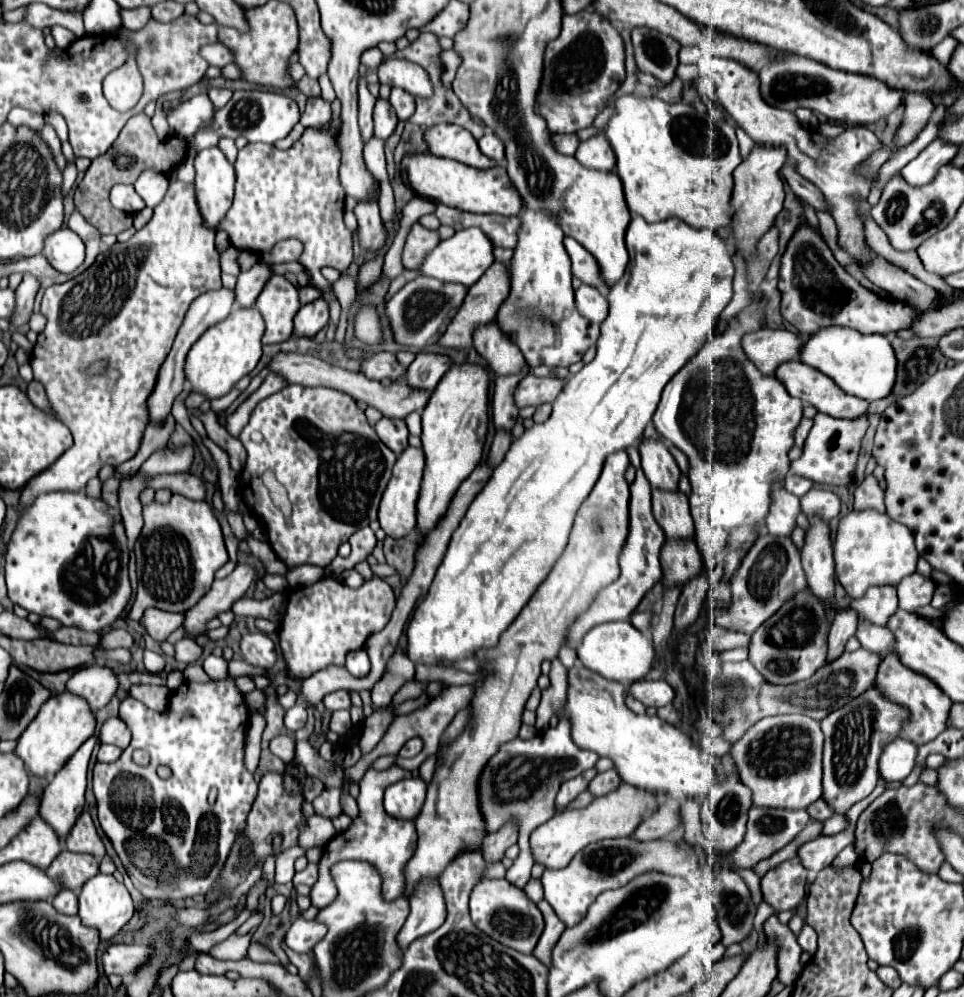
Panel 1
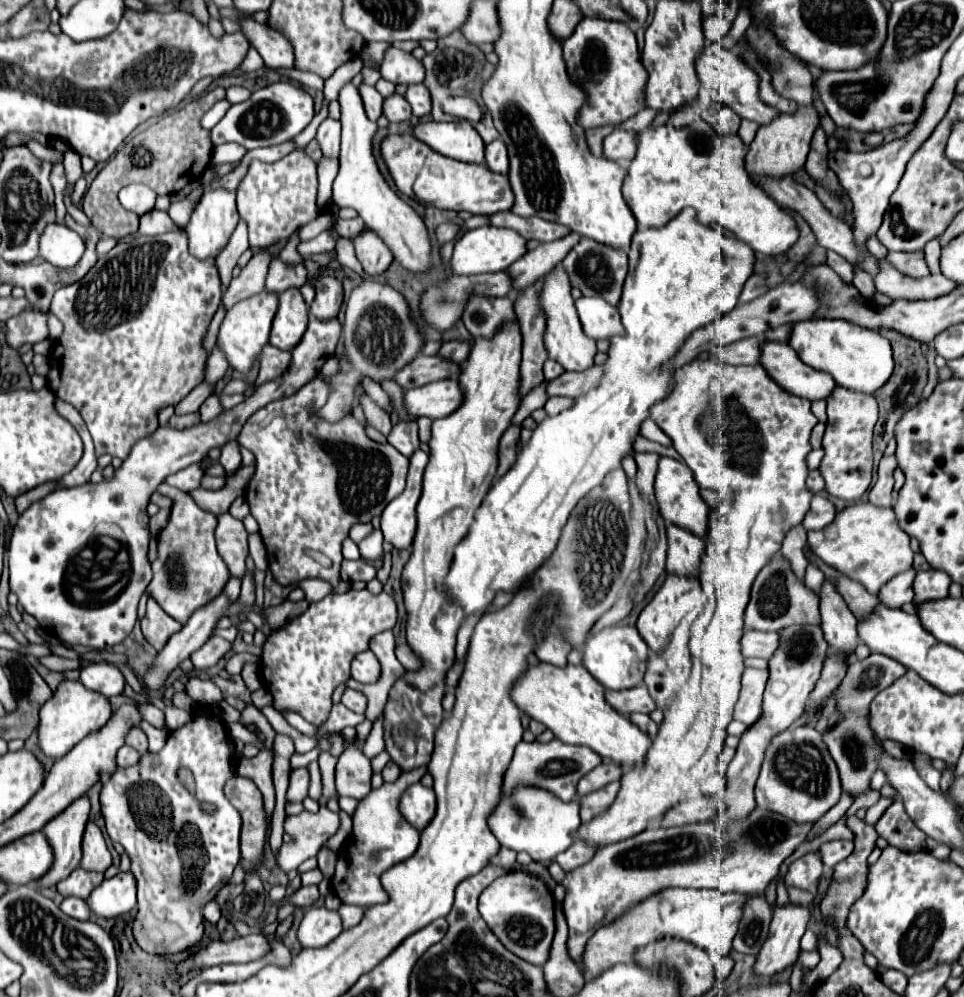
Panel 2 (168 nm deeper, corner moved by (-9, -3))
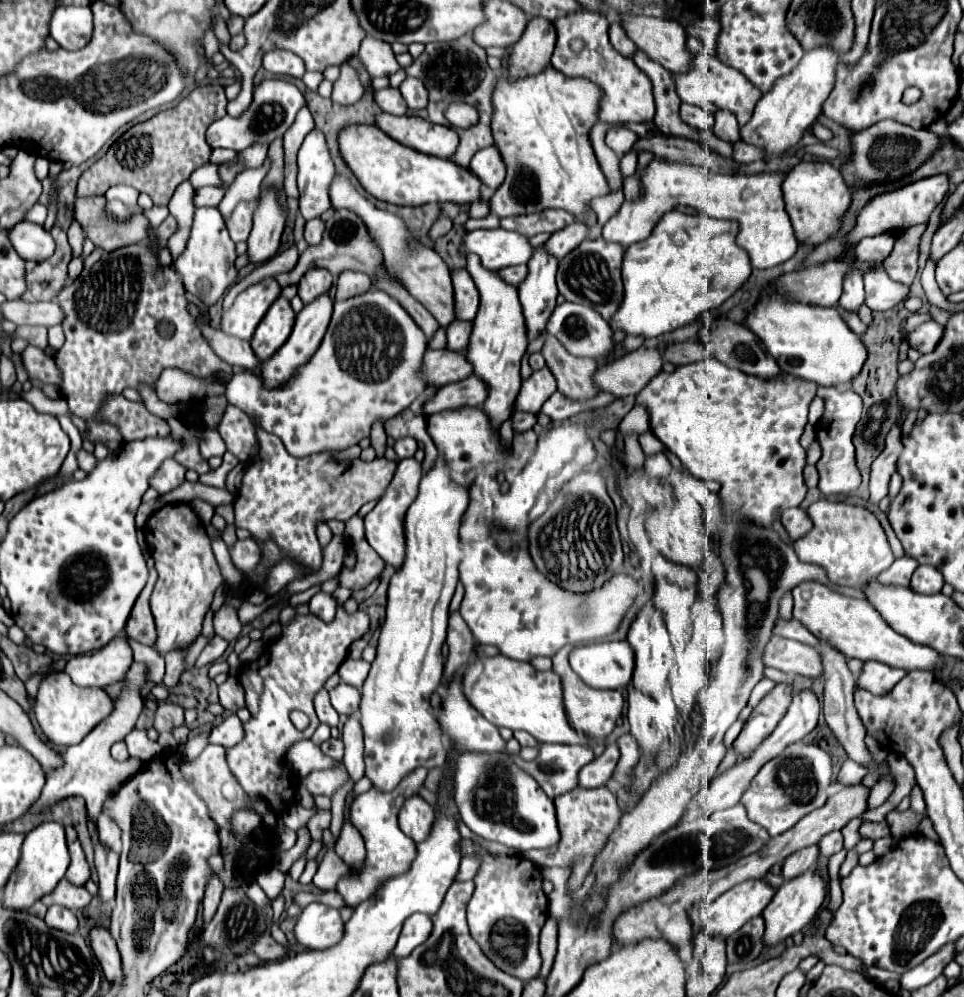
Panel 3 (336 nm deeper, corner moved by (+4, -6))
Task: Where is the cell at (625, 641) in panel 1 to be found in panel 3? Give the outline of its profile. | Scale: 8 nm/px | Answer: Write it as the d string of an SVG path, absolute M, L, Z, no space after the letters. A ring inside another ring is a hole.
M593 642L573 648L569 664L579 678L601 690L619 690L633 676L633 648L629 642Z

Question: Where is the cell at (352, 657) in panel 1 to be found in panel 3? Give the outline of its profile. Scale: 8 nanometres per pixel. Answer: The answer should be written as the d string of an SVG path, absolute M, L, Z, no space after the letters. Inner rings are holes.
M347 658L343 664L341 664L341 668L339 668L339 674L341 674L341 682L347 682L347 684L351 684L351 686L355 686L355 688L361 688L363 686L363 682L365 682L365 678L367 678L367 674L369 674L369 662L365 662L365 660L353 660L353 658Z

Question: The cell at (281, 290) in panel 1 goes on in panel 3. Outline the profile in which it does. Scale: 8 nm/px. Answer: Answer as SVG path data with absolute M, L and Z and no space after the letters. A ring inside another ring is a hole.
M279 296L271 304L271 308L263 316L263 320L259 322L259 326L251 338L251 348L253 348L255 356L259 358L259 362L269 360L287 342L287 338L293 330L293 322L295 322L295 312L293 312L289 300Z

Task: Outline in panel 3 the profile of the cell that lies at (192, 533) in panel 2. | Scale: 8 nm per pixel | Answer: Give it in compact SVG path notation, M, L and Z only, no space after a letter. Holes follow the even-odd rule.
M185 502L165 504L155 510L145 524L145 538L159 572L159 580L151 594L151 612L157 626L157 640L153 648L165 656L171 650L185 650L197 640L203 618L211 608L213 594L223 584L223 576L203 522Z

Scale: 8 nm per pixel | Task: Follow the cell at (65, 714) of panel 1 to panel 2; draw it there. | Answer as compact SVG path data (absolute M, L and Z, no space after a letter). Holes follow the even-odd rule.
M64 679L62 685L54 691L54 695L44 703L40 709L40 723L38 723L38 745L42 753L50 759L64 757L74 745L78 745L84 737L98 731L108 723L112 717L110 701L94 691L88 691L80 681Z

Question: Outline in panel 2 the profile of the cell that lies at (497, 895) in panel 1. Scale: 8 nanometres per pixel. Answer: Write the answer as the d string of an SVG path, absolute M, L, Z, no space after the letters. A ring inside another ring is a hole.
M510 871L506 875L498 877L482 891L478 911L480 911L482 919L488 923L490 931L514 955L518 955L520 959L524 959L532 965L542 967L546 963L550 943L554 937L554 897L540 879L534 879L534 883L532 883L532 877L526 873L520 873L520 871Z

